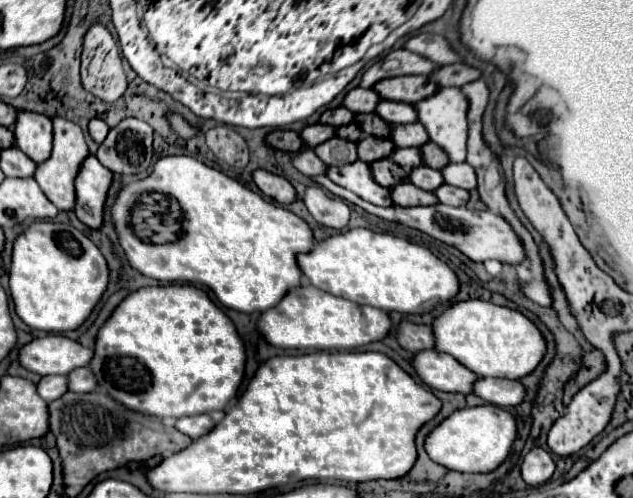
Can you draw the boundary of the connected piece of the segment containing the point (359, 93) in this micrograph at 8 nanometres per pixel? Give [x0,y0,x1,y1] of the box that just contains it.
[343,87,381,113]

